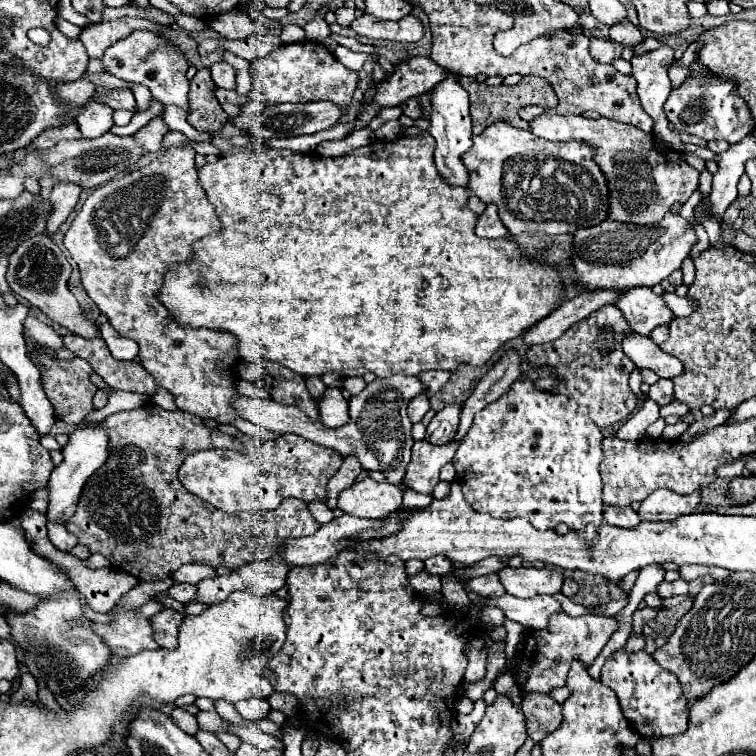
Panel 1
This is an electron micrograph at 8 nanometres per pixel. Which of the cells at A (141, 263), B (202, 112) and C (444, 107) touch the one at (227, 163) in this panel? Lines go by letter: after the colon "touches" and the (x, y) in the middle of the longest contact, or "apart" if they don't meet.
A: touches (189, 262)
B: apart
C: touches (438, 168)

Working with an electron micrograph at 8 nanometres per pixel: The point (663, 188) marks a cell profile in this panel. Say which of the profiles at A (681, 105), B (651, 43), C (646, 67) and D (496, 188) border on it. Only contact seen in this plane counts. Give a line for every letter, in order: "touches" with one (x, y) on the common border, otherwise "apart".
A: apart
B: apart
C: touches (676, 150)
D: touches (594, 158)

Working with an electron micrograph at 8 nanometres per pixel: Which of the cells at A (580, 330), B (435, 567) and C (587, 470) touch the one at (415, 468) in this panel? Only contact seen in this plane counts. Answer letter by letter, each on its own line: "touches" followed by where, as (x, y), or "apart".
A: apart
B: apart
C: touches (455, 451)

